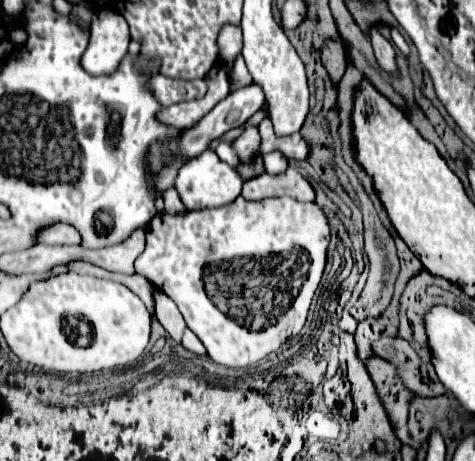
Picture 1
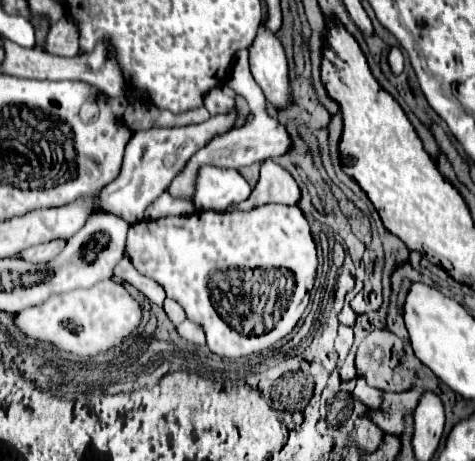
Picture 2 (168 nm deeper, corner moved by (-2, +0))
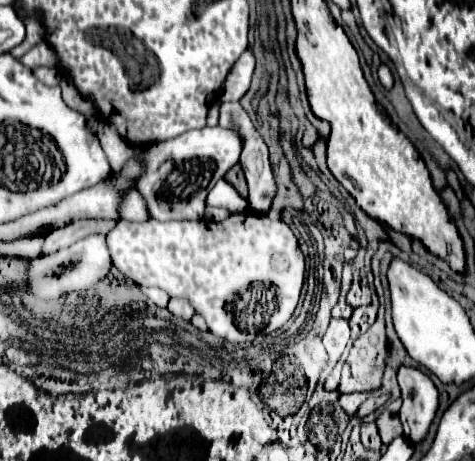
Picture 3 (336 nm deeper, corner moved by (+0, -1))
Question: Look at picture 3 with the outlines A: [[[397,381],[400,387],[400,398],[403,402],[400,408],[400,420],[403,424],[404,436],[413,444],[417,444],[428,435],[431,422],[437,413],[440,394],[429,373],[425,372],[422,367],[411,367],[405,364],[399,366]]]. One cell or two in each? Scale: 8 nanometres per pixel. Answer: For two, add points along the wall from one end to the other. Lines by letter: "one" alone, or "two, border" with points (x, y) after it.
A: one

